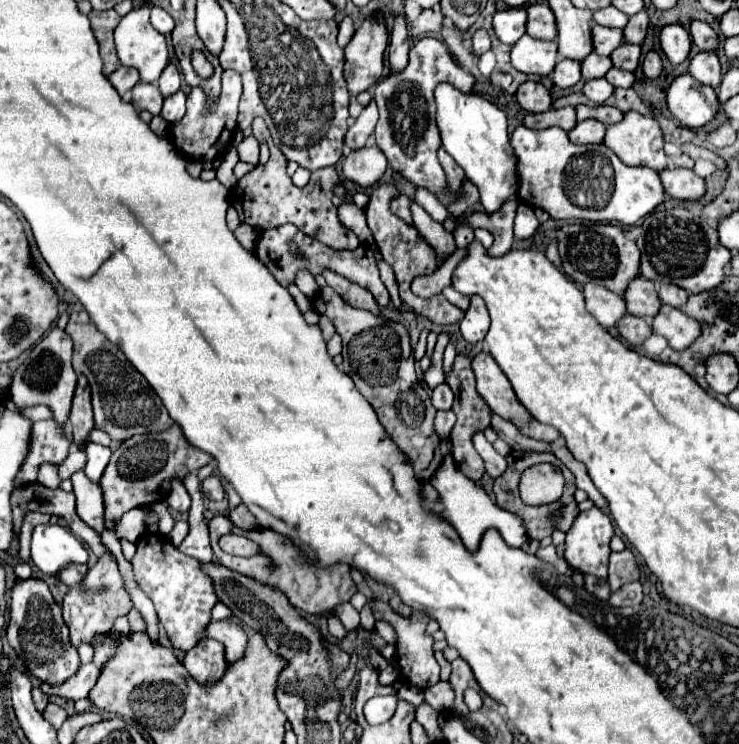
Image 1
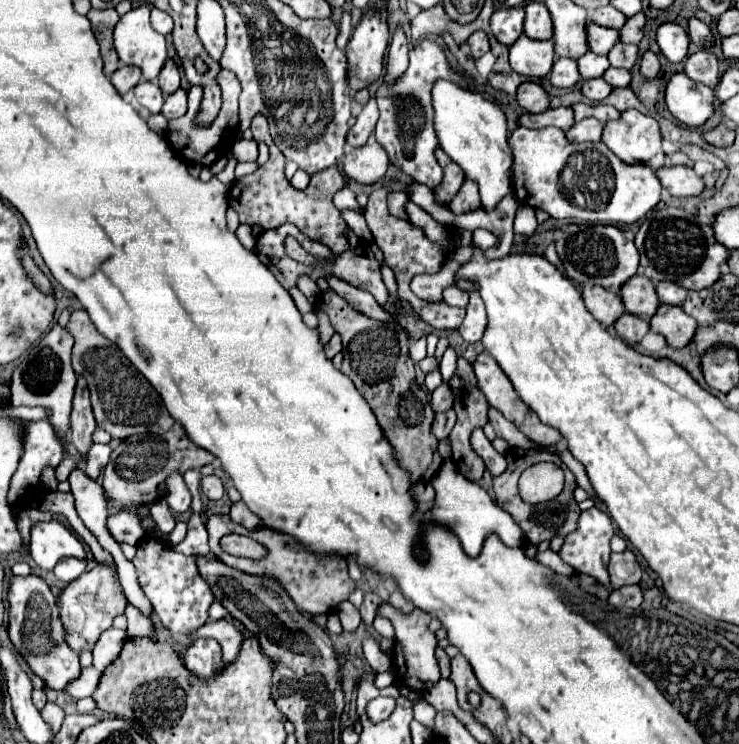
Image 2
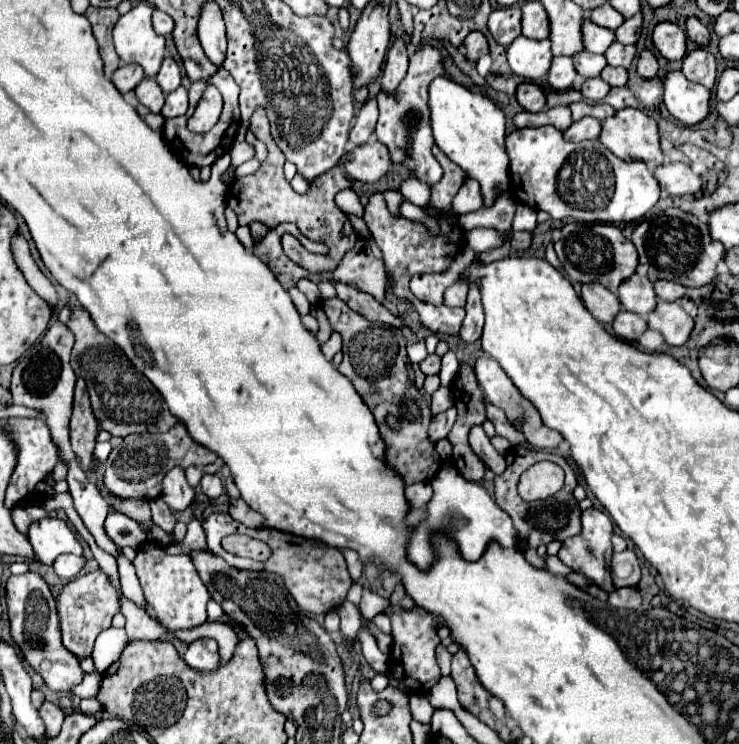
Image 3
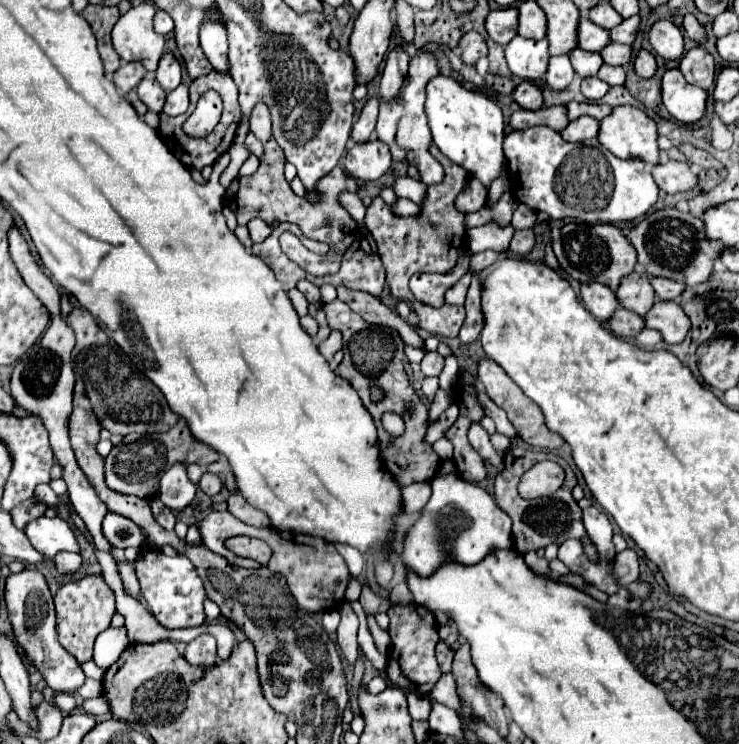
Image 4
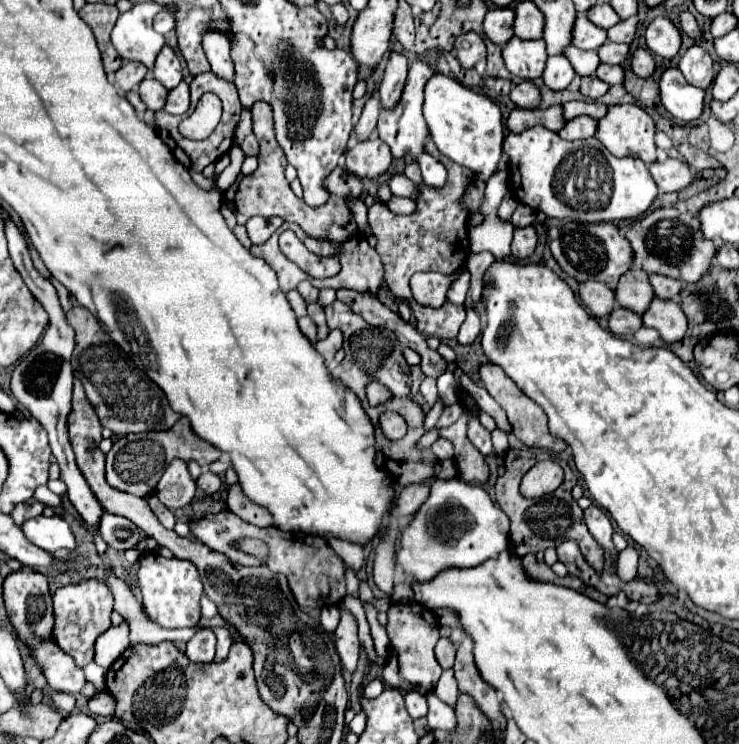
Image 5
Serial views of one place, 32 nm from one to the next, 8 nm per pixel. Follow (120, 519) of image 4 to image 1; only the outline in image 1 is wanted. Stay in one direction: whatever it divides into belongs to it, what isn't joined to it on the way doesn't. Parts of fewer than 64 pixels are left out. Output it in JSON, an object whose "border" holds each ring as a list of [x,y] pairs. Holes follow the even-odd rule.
{"border":[[[134,508],[126,514],[122,514],[116,522],[114,522],[114,534],[120,540],[128,540],[132,544],[136,544],[142,534],[144,534],[144,518],[150,514],[150,508]]]}

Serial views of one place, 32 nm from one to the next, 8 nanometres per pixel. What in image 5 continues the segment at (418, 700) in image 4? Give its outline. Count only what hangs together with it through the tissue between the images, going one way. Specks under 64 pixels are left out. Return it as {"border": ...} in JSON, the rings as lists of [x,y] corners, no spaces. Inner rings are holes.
{"border":[[[416,690],[406,692],[406,708],[408,708],[408,714],[410,714],[412,718],[426,716],[428,704],[426,704],[426,700],[424,700],[424,694],[420,694],[420,692],[416,692]]]}

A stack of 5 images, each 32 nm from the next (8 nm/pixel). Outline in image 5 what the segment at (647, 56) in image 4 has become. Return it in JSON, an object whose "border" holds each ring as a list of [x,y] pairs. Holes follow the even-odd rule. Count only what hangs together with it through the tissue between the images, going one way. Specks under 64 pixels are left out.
{"border":[[[644,48],[634,50],[632,56],[630,56],[630,68],[632,68],[632,72],[636,76],[648,78],[654,72],[654,58],[652,58],[652,54],[648,50],[644,50]]]}

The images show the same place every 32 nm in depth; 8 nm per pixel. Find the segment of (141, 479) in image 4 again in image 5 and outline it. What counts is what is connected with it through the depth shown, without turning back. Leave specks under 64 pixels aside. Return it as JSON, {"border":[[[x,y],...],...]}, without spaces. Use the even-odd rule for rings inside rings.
{"border":[[[182,416],[170,430],[160,432],[144,432],[144,434],[126,434],[118,438],[112,450],[106,454],[106,480],[110,486],[130,492],[134,496],[150,496],[168,466],[168,460],[182,458],[186,462],[196,460],[200,466],[208,466],[210,462],[220,458],[220,450],[214,448],[210,442],[198,438],[190,426],[190,420]]]}

